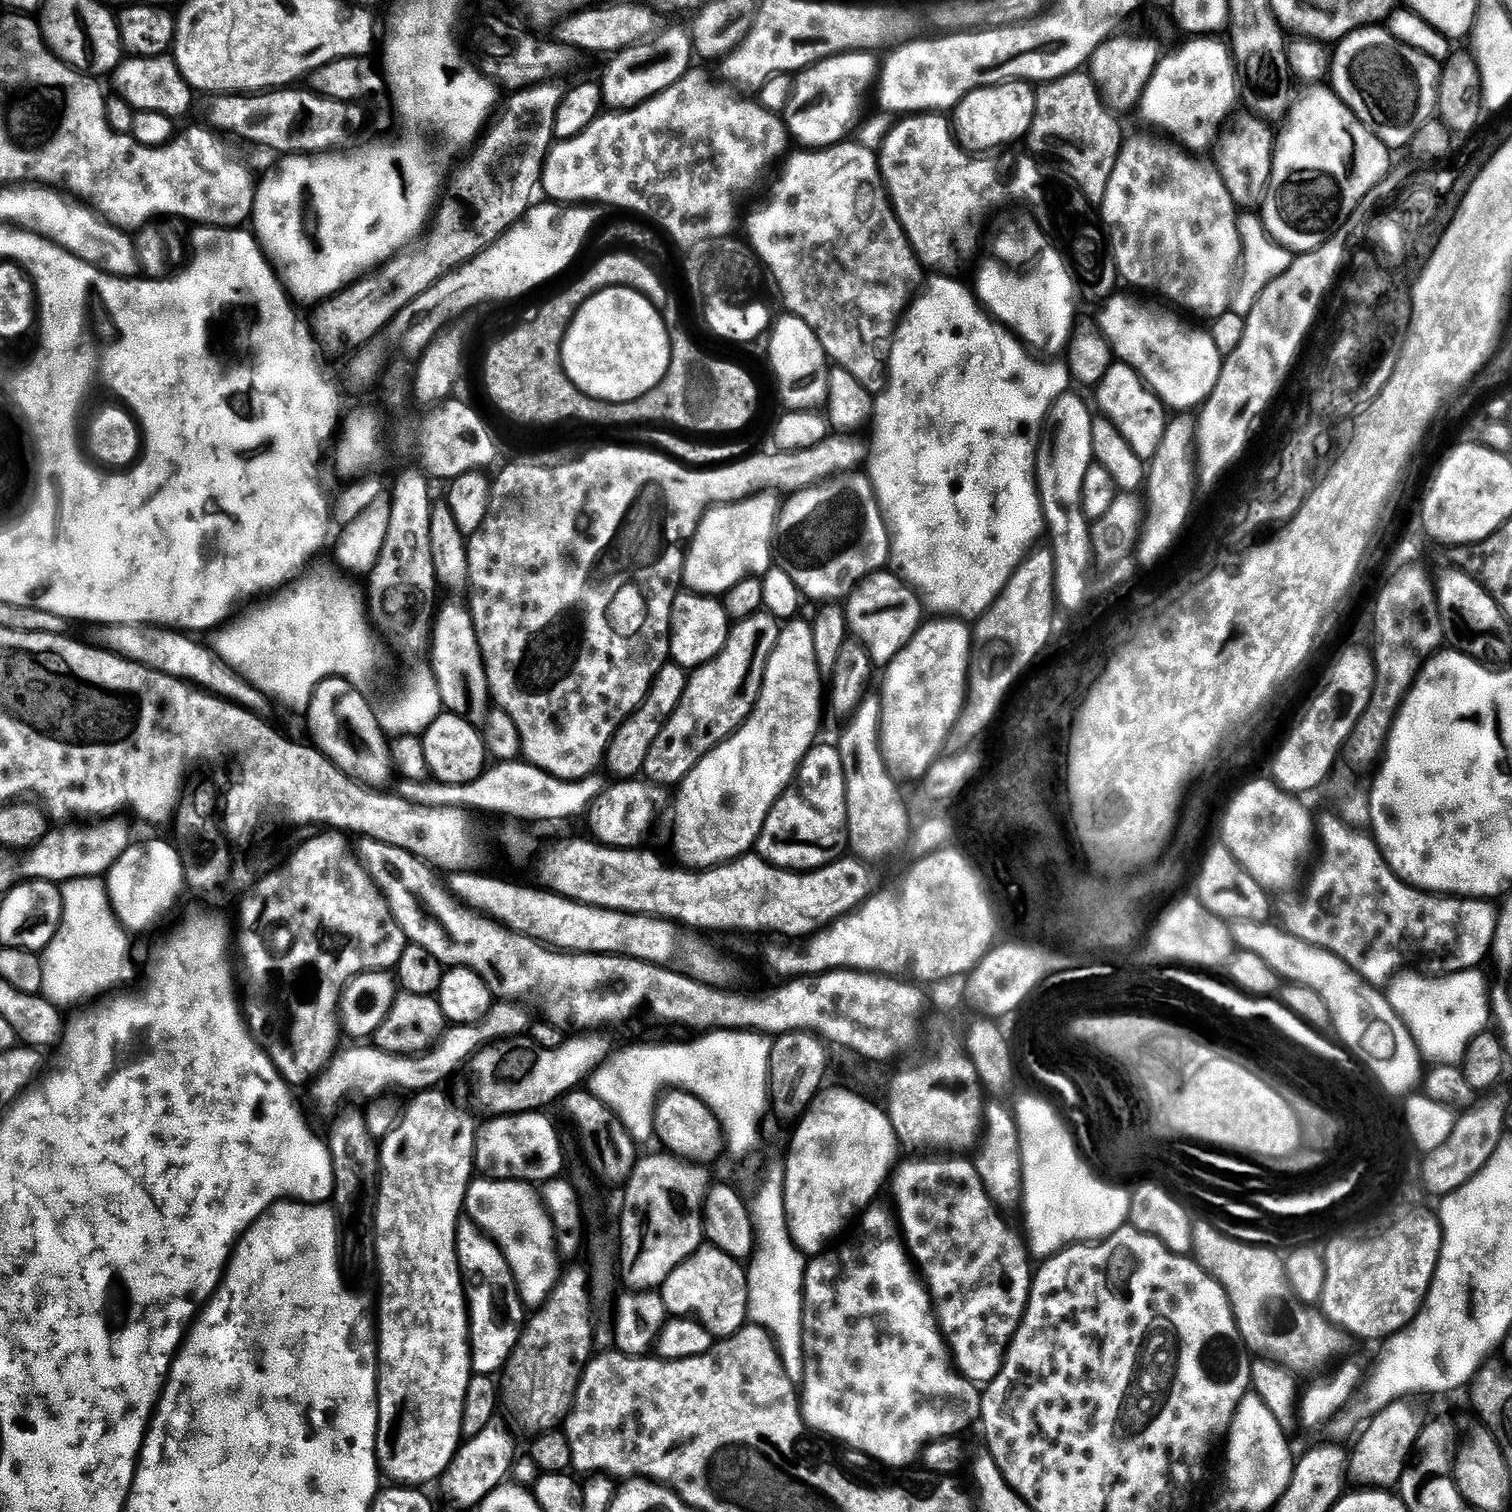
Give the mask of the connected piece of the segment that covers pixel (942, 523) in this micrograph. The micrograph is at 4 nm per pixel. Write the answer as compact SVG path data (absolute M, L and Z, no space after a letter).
M946 274L935 275L933 279L930 294L919 295L905 311L890 345L886 383L874 400L874 419L870 424L872 445L866 448L866 475L872 481L876 499L891 532L891 567L920 593L929 613L940 618L959 618L972 622L987 611L1007 586L1016 568L1037 547L1036 539L1045 535L1044 514L1036 484L1036 458L1042 440L1040 434L1042 428L1045 429L1053 402L1069 389L1072 377L1065 363L1042 363L1032 358L1025 345L1006 326L988 314L965 283Z

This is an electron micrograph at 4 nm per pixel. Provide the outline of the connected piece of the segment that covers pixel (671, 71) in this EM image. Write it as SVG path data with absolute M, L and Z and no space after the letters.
M680 28L662 32L647 40L641 40L630 48L624 48L609 59L612 61L605 66L604 77L599 77L598 80L605 109L627 112L637 108L639 104L646 103L650 98L674 86L693 67L694 49L691 35Z

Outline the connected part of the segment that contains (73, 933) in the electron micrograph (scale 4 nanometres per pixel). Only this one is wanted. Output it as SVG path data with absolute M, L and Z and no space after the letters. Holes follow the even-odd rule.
M93 876L65 881L60 897L63 898L63 920L41 953L41 959L68 960L68 964L64 964L64 976L76 972L76 980L84 980L84 988L88 988L88 1000L117 989L121 981L130 981L134 976L130 938L109 902L107 881ZM72 960L76 960L76 964L72 964ZM80 960L84 960L84 964L80 964Z

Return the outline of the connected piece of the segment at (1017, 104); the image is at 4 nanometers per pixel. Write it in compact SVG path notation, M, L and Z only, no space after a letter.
M1009 80L1006 84L974 89L969 96L964 96L954 109L954 133L960 147L972 154L988 154L991 148L1004 150L1015 145L1012 144L1015 140L1027 137L1036 113L1036 93L1031 83Z

